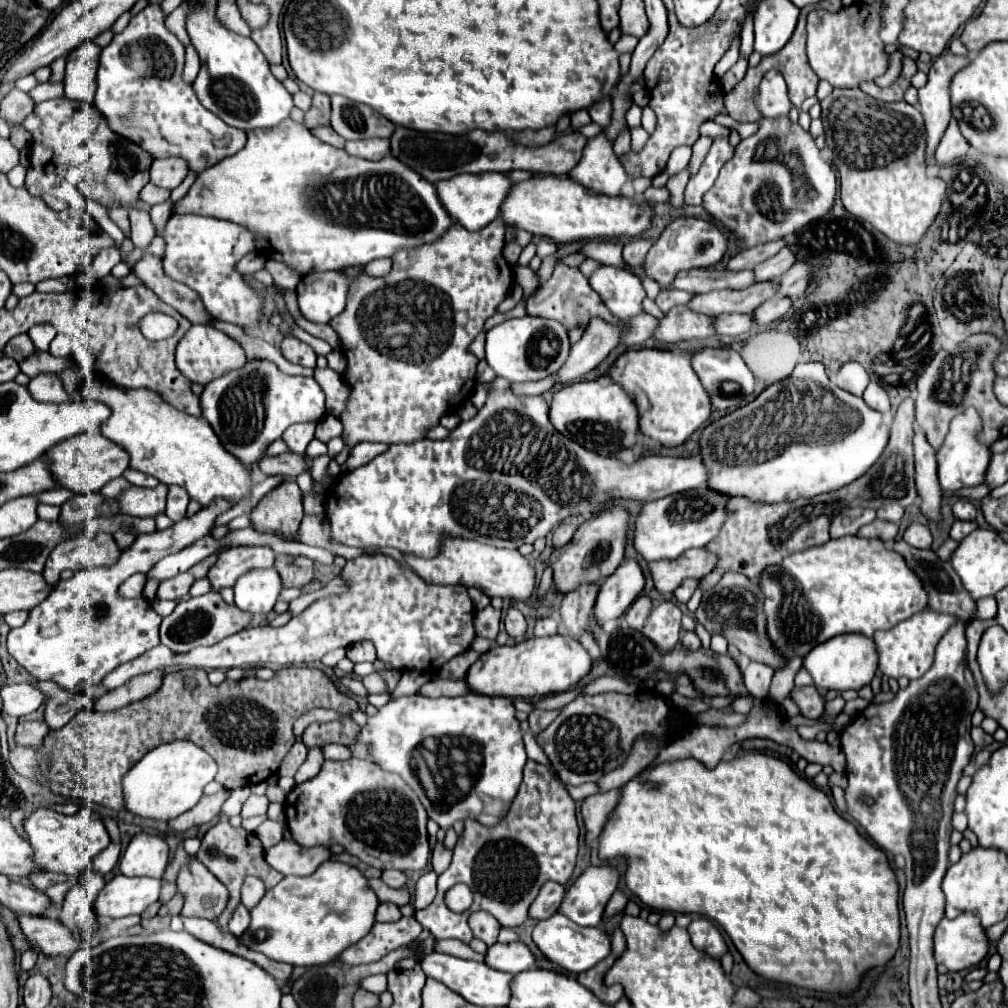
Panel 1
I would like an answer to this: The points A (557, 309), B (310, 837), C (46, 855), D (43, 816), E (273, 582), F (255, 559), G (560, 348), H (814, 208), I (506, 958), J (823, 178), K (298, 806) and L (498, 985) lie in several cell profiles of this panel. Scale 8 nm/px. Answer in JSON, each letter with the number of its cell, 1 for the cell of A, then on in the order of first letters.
{"A":1,"B":2,"C":3,"D":3,"E":4,"F":5,"G":6,"H":7,"I":8,"J":7,"K":2,"L":9}

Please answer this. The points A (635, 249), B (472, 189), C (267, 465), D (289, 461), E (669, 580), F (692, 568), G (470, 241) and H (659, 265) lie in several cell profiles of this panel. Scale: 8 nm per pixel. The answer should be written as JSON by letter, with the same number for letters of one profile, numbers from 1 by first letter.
{"A":1,"B":2,"C":3,"D":3,"E":4,"F":4,"G":5,"H":6}

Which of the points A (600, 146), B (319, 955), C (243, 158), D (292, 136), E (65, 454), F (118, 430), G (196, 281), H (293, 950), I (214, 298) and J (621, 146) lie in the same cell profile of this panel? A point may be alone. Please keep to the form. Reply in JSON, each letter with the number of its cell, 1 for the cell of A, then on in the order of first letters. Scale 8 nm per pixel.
{"A":1,"B":2,"C":3,"D":3,"E":4,"F":5,"G":6,"H":2,"I":6,"J":7}

